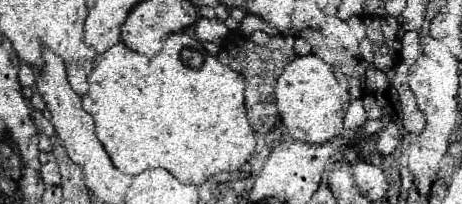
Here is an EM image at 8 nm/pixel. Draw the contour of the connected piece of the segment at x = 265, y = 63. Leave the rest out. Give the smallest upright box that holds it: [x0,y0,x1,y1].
[218,33,296,135]

